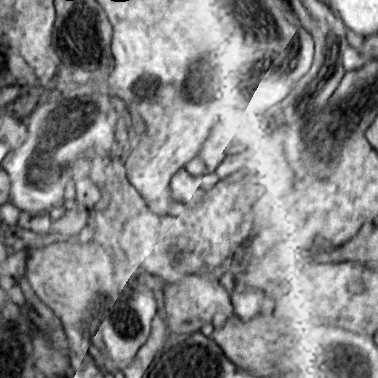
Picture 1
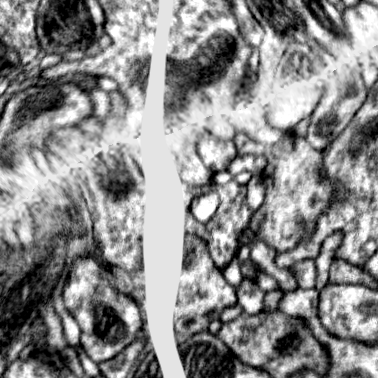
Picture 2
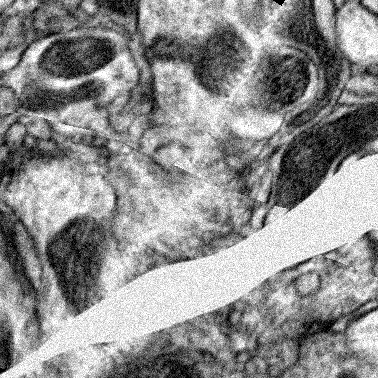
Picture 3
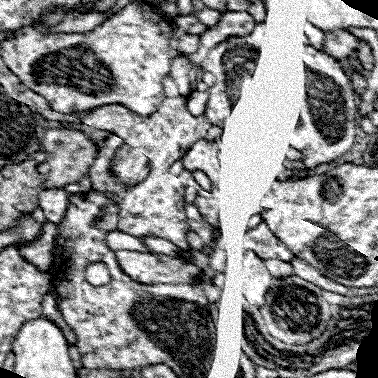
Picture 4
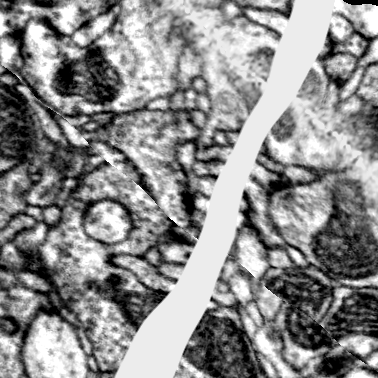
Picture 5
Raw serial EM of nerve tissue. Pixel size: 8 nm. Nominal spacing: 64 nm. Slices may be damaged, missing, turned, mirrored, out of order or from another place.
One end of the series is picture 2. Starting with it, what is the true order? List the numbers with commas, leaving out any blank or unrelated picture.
2, 1, 4, 3, 5

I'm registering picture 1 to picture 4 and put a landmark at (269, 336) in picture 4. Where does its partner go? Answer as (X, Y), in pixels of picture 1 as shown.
(312, 69)

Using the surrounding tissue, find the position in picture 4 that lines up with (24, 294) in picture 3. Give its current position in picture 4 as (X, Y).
(53, 13)

